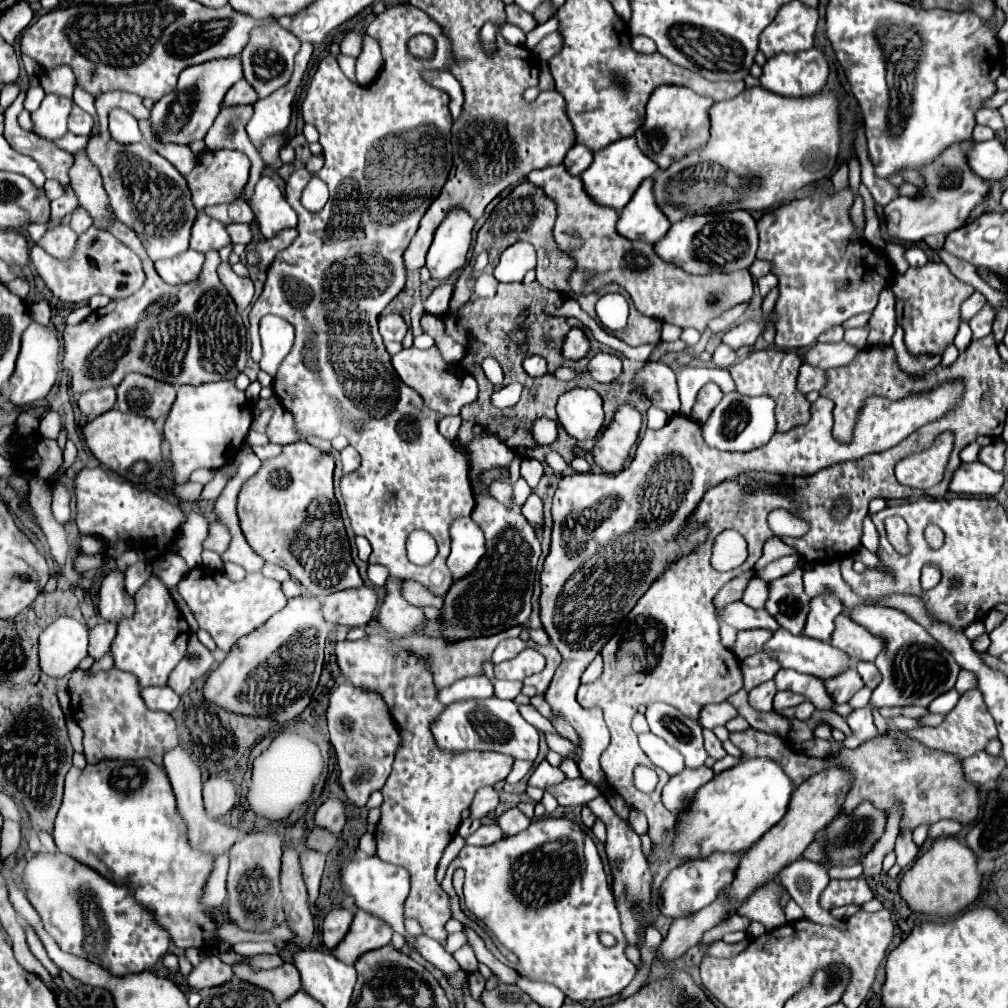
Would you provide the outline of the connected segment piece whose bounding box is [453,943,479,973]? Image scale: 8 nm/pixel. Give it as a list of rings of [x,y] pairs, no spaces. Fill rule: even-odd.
[[[469,943],[467,944],[467,947],[461,948],[461,953],[454,953],[453,957],[466,972],[470,973],[477,971],[479,962]]]

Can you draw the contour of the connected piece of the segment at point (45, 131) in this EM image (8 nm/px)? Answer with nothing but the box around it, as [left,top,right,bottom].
[30,94,72,142]

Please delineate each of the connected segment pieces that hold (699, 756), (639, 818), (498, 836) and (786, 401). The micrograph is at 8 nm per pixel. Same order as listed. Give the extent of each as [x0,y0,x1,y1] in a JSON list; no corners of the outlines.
[[646,704,708,768],[629,810,648,836],[466,824,504,846],[730,350,810,432]]

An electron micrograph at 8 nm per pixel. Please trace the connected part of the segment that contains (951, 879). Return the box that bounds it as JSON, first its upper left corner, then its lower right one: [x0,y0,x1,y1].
[898,838,982,918]

